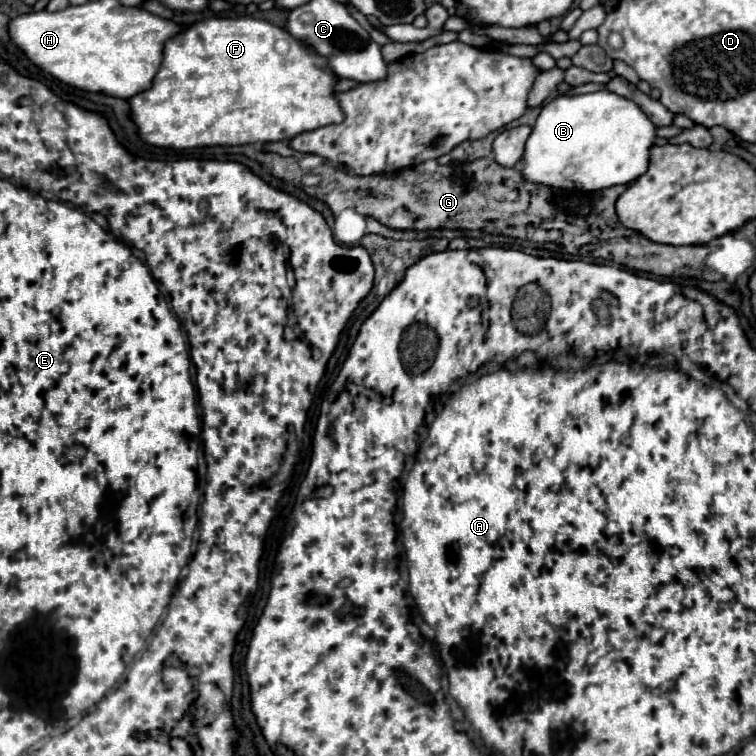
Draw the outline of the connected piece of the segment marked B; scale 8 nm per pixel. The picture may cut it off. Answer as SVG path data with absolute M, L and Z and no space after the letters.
M602 90L580 96L552 98L536 118L520 172L526 182L598 192L616 184L630 184L648 170L648 150L656 138L656 126L630 100Z

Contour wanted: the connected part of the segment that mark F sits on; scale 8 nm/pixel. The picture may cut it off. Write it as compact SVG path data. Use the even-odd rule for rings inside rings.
M240 15L234 18L206 18L200 20L188 28L184 28L182 32L178 32L176 36L172 36L170 40L166 40L164 44L164 58L162 58L162 66L158 70L158 74L152 80L152 86L144 92L138 92L136 96L132 96L128 100L130 104L130 118L134 120L134 124L138 126L138 136L142 142L158 146L158 148L176 148L176 150L186 150L186 148L198 148L198 146L240 146L240 144L254 144L254 142L278 142L278 140L288 140L294 138L300 132L308 132L308 130L316 130L334 122L342 122L344 120L344 112L338 106L338 100L334 98L334 84L336 84L336 76L332 76L326 70L326 58L314 54L312 48L304 46L302 42L298 42L296 38L292 38L284 28L276 28L266 20L254 18L251 15ZM280 42L286 42L286 52L280 50Z

